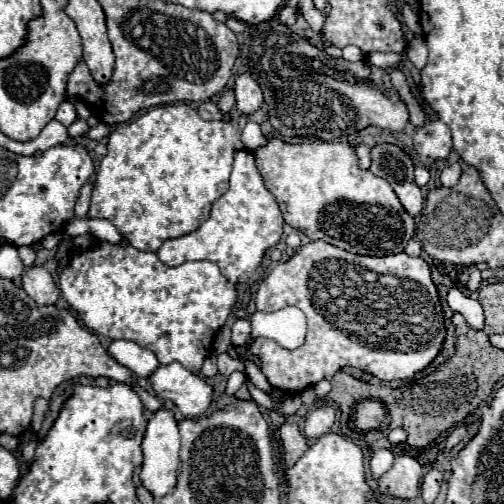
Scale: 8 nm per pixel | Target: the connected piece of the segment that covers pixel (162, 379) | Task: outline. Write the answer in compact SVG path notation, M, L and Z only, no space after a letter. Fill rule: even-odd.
M180 363L160 365L150 377L158 397L170 399L184 417L200 417L214 401L214 385L184 369Z

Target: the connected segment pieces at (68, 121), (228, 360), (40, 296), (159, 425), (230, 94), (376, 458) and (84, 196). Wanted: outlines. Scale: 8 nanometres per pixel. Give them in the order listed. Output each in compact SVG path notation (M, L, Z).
M62 101L58 111L56 111L55 119L69 127L74 121L78 120L74 105L70 101Z
M220 353L218 355L218 371L222 375L230 375L234 371L244 371L244 363L234 359L234 357L230 357L228 353Z
M32 265L24 271L22 287L38 305L54 305L60 297L60 289L54 283L52 275L38 265Z
M158 409L152 419L148 421L146 435L142 441L144 451L144 463L140 471L140 479L144 487L158 499L174 491L176 487L176 471L178 471L178 451L180 451L180 433L178 433L178 421L174 417L172 409Z
M228 89L226 93L222 93L222 97L220 97L218 105L220 105L220 111L222 111L223 119L229 119L232 107L234 107L234 91L232 91L232 89Z
M378 449L374 455L372 455L372 461L370 461L370 467L372 467L372 473L374 477L382 477L394 463L394 453L390 449Z
M86 183L86 185L82 187L82 191L80 191L80 197L78 197L78 201L76 201L76 215L78 215L78 217L88 217L92 189L94 189L94 183Z

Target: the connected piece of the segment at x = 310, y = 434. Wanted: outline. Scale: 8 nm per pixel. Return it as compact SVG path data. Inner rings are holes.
M322 405L322 407L316 407L314 411L310 411L306 415L306 421L304 421L304 435L308 439L318 439L320 435L328 433L330 427L334 425L336 421L336 411L332 405Z

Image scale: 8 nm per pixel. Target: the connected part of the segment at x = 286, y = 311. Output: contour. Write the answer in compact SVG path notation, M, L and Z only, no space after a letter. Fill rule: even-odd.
M288 306L273 313L256 313L250 317L250 339L270 337L286 349L296 349L306 337L306 317L296 306Z

